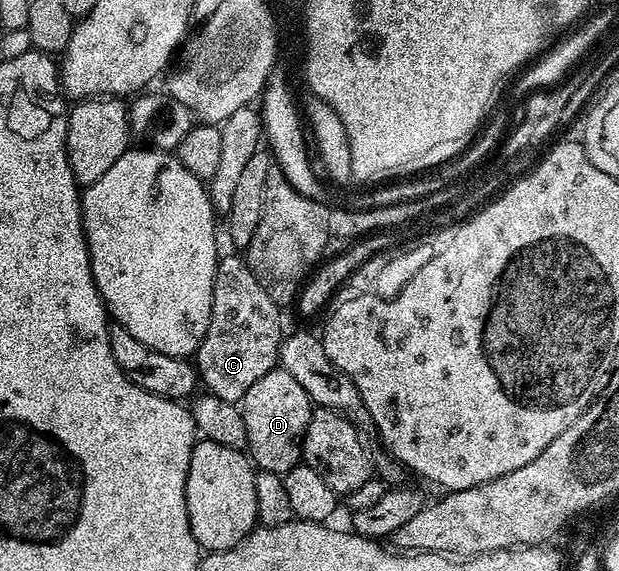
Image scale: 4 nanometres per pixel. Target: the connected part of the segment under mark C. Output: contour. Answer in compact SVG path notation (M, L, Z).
M235 252L232 253L224 253L215 269L209 328L193 355L193 362L197 367L198 381L202 385L203 382L207 385L204 386L206 393L217 396L226 402L239 404L242 403L245 392L249 392L249 388L253 388L253 384L257 384L257 380L261 380L261 376L265 376L265 372L279 366L279 345L283 343L285 329L283 330L283 322L279 319L281 307L273 300L269 300L269 292L265 292L265 288L261 288L261 280L257 280L257 276L253 276L246 257Z

